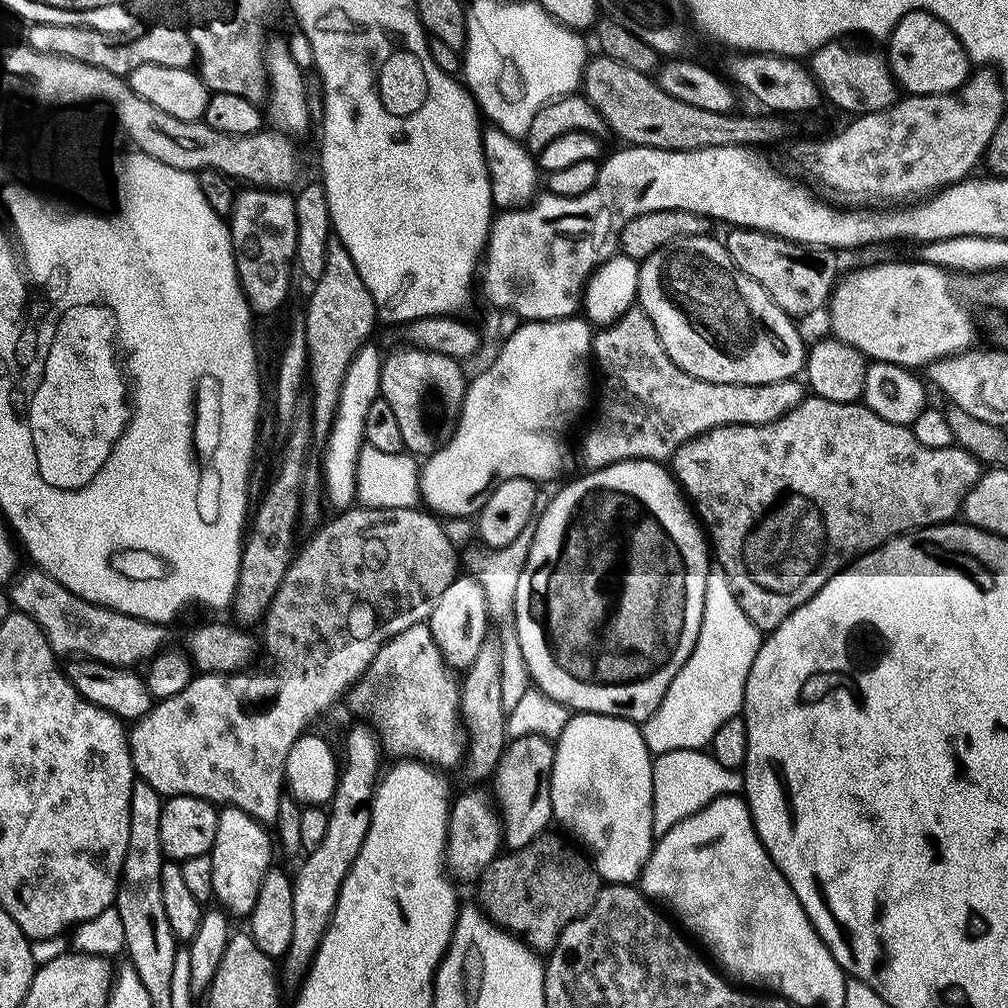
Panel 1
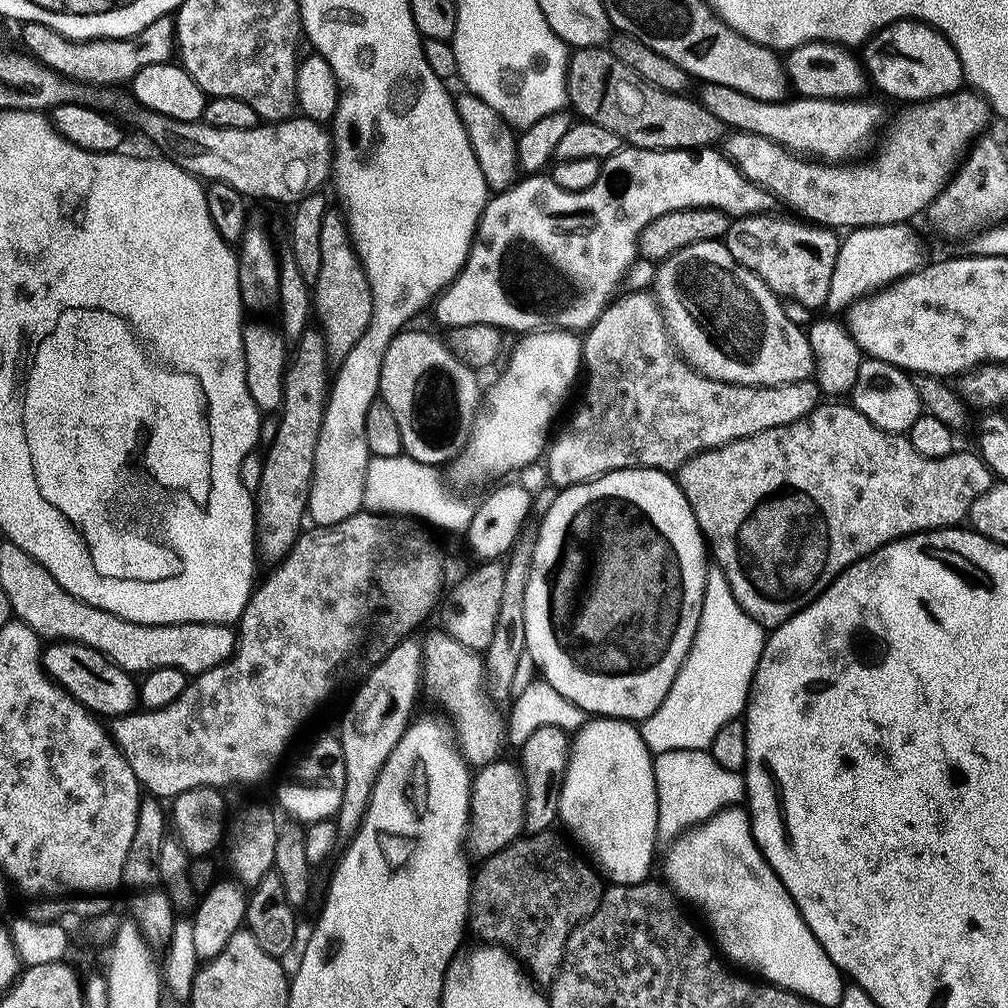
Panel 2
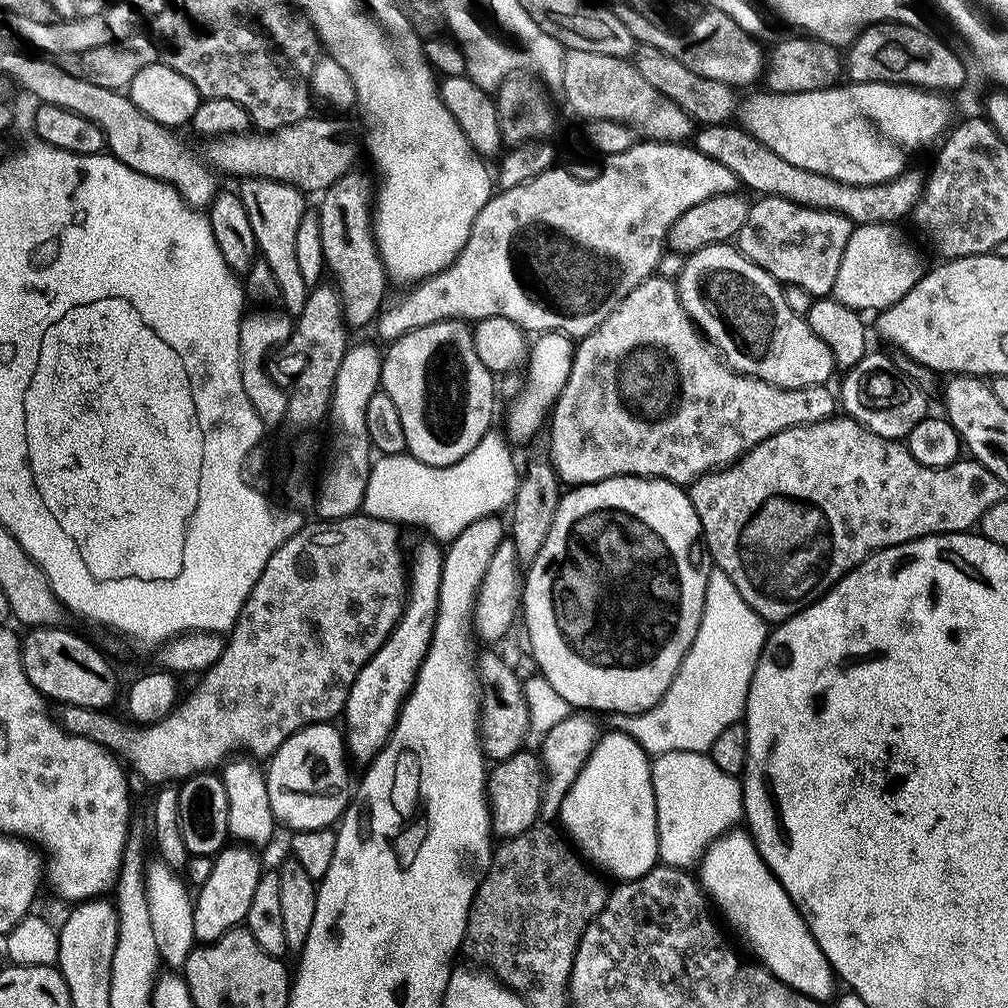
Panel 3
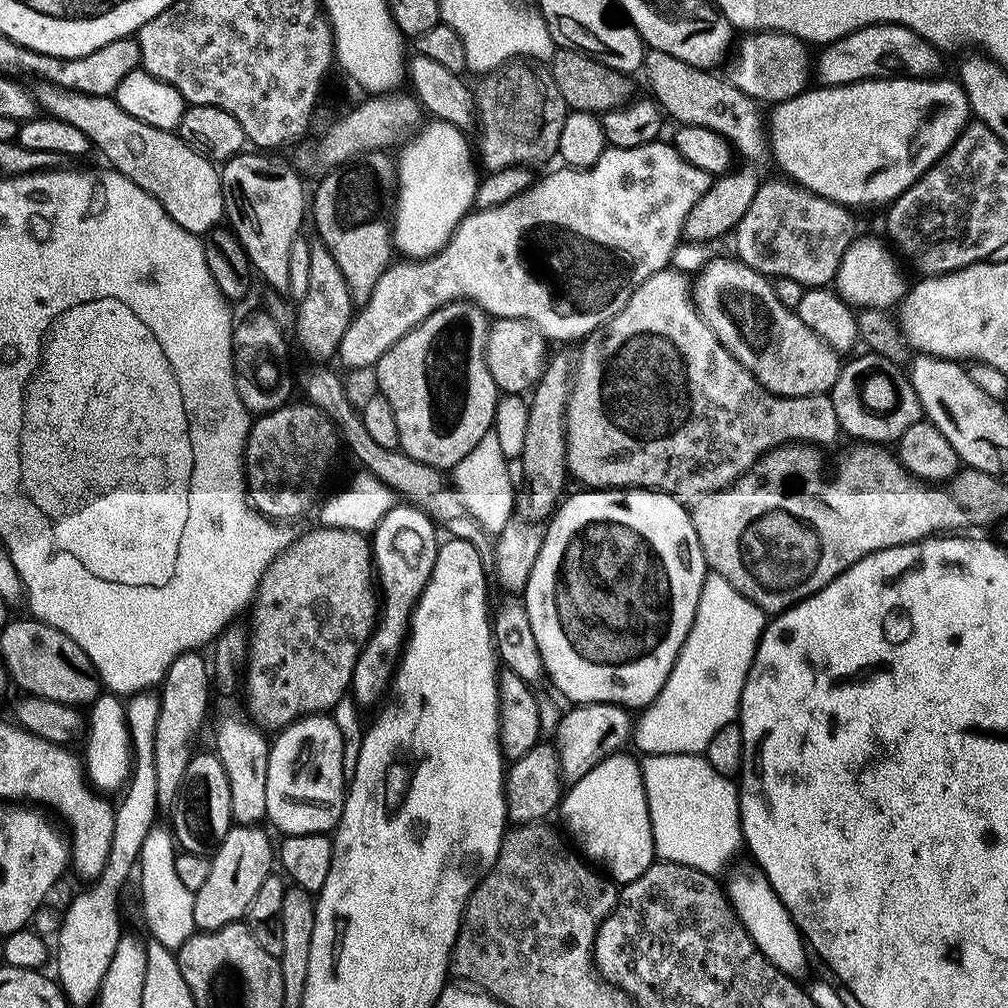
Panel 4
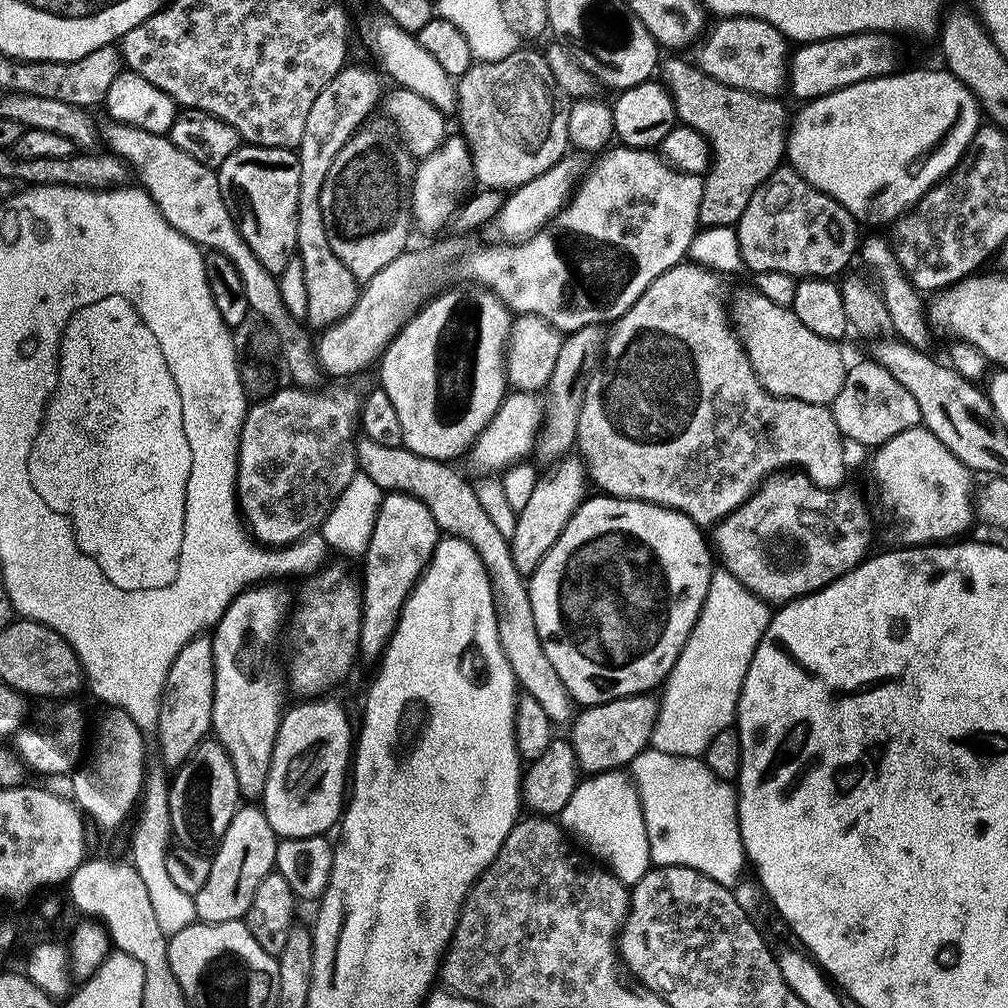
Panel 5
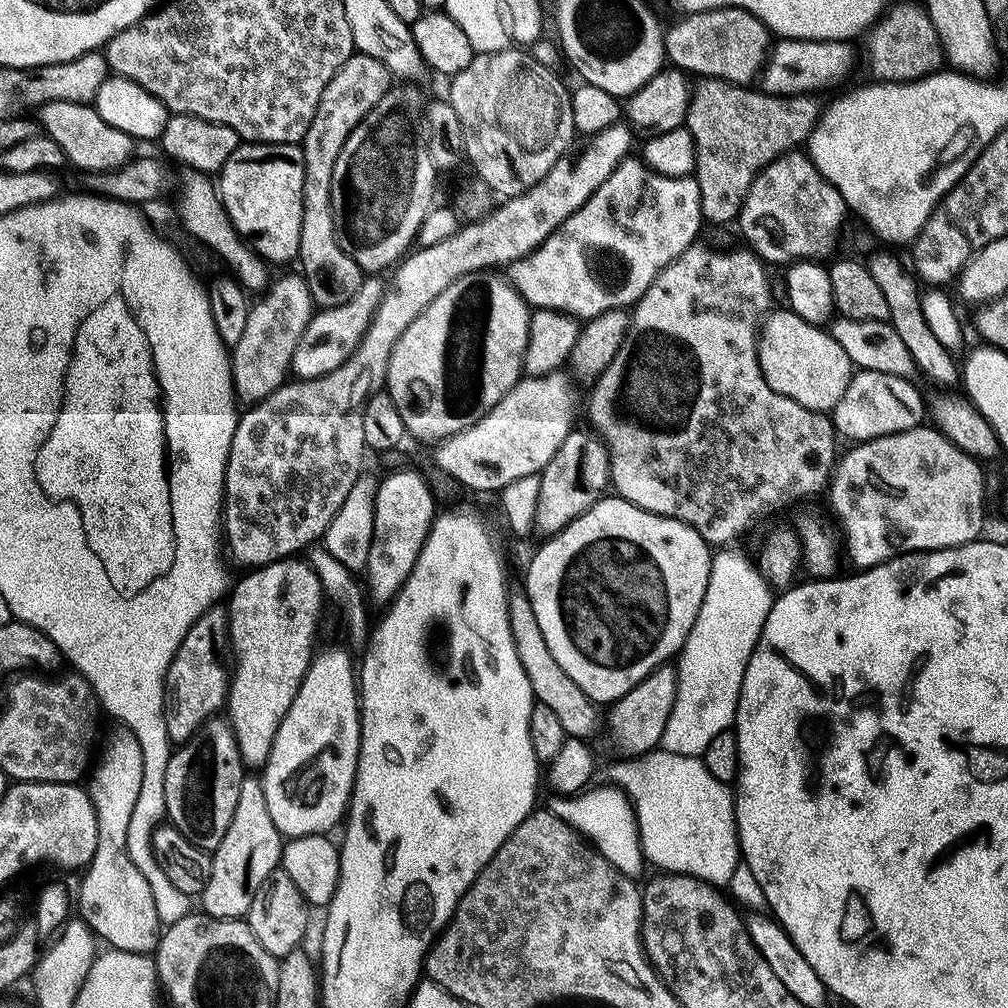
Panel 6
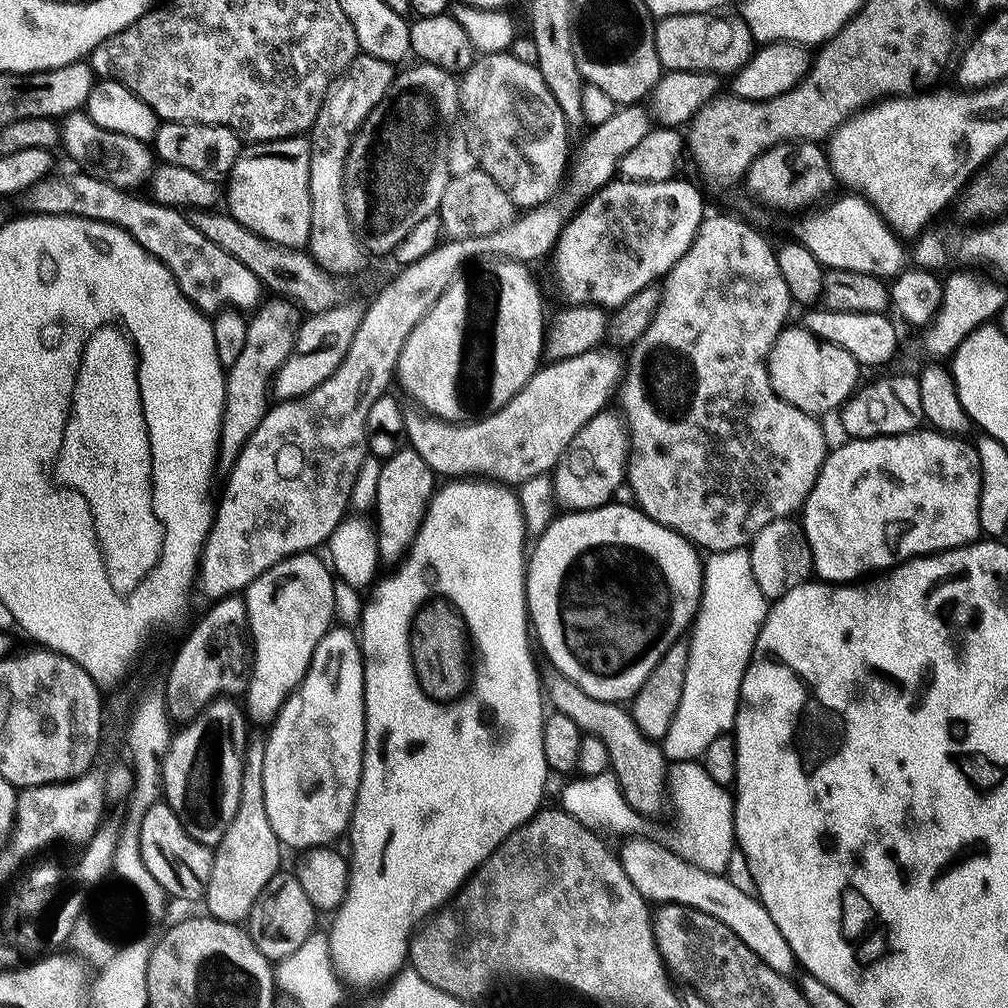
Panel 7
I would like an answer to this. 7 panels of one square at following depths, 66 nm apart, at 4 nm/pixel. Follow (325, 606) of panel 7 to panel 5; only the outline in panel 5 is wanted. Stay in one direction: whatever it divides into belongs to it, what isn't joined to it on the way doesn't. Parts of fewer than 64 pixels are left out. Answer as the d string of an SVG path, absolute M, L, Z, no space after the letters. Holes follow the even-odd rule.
M261 582L245 588L233 598L230 606L226 606L211 633L214 650L211 735L224 747L226 754L230 754L230 762L234 762L241 797L248 799L249 796L256 801L264 795L274 742L286 711L286 680L272 669L272 647L279 636L281 639L294 596L280 584L283 583Z

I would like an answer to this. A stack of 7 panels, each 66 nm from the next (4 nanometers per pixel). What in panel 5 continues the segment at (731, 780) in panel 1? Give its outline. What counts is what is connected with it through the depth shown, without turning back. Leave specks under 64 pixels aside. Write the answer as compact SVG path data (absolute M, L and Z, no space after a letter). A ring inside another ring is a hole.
M653 748L644 749L636 755L628 770L639 794L652 864L657 867L686 866L706 874L719 885L735 887L738 873L746 866L742 822L737 818L735 787L729 781L718 778L699 757L670 755Z

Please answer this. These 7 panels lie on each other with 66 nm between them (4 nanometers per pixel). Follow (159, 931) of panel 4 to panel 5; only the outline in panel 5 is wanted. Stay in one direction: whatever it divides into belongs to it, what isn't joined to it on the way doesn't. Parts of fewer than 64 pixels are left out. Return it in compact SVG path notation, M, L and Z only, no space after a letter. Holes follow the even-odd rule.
M149 767L144 777L144 790L134 816L136 829L132 832L130 863L142 878L142 882L146 882L146 890L150 894L150 902L154 906L154 915L158 918L159 928L170 937L178 934L178 930L186 930L186 926L197 923L196 901L192 894L177 887L167 869L167 856L170 851L168 840L173 839L168 789L170 780L167 775L164 777L165 769L160 768Z

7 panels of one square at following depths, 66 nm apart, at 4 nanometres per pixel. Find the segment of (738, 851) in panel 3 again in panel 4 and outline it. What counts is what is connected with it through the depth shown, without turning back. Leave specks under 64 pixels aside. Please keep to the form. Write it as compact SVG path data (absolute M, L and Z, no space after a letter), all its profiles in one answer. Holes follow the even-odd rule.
M755 866L744 868L726 880L726 891L728 901L734 906L738 918L744 923L762 954L766 954L766 958L770 958L770 962L774 962L778 970L790 977L800 978L808 964L809 949L804 937L796 929L791 914L786 910L786 906L782 906L778 894L774 894L764 873Z

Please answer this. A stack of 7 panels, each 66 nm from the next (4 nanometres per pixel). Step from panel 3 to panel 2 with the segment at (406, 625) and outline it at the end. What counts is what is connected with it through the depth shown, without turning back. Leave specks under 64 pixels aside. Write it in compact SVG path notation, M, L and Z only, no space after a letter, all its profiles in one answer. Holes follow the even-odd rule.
M401 639L359 681L360 689L352 696L348 709L340 716L338 739L342 750L344 773L356 776L376 777L386 766L390 750L398 746L402 734L413 719L412 707L422 686L422 644L419 639Z

